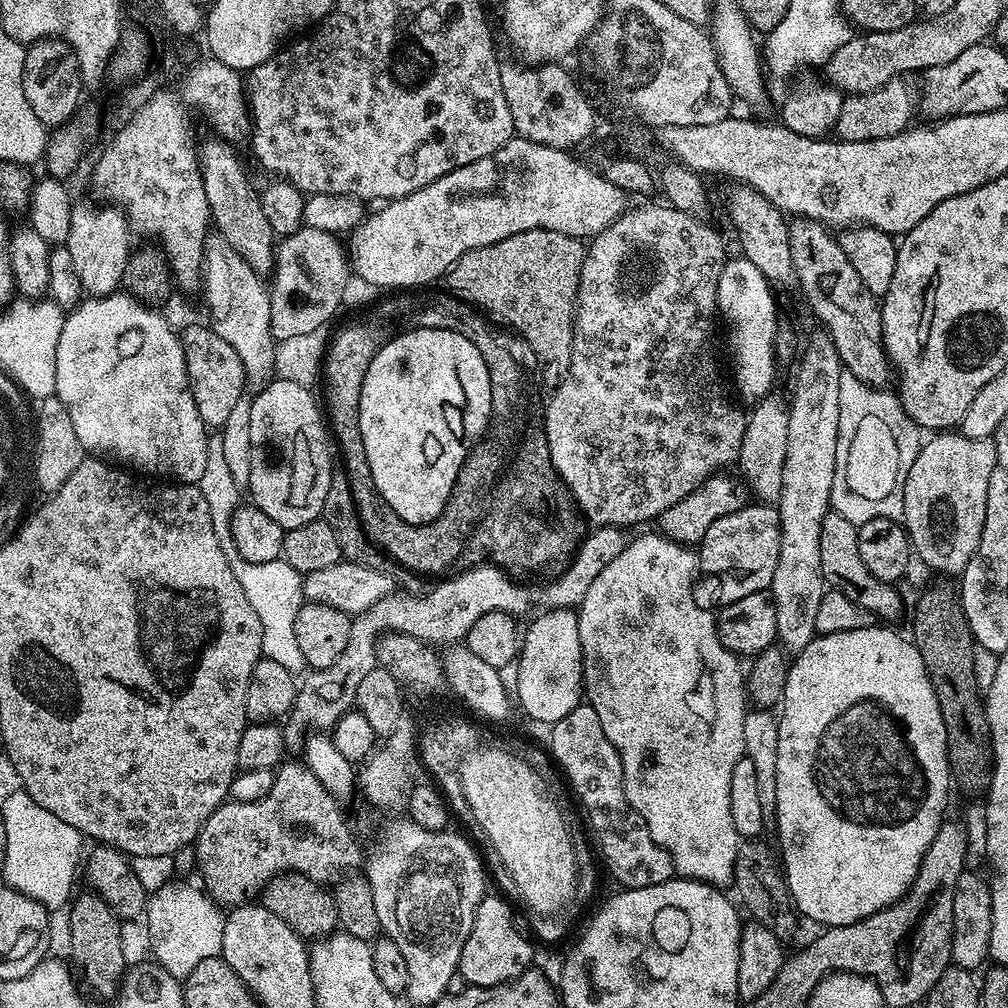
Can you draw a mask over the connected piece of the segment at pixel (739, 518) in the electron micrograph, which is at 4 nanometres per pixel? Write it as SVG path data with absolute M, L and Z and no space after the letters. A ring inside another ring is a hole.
M752 502L734 514L718 518L718 522L706 530L698 545L698 568L701 573L709 572L724 583L724 589L720 592L721 601L733 604L738 602L738 598L746 598L746 594L771 589L774 570L778 566L779 545L779 507Z

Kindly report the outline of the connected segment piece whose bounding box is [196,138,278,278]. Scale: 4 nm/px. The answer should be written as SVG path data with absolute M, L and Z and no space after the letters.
M223 139L200 140L196 149L196 161L200 163L204 177L206 200L212 211L211 223L215 231L226 238L238 254L262 278L271 273L276 263L277 237L272 231L270 222L266 222L266 214L262 214L262 206L257 189L252 189L240 160L231 143Z

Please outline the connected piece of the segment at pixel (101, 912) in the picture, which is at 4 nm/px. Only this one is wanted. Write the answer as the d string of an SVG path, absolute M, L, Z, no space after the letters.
M84 890L79 896L80 893L71 901L72 913L68 916L68 940L72 943L71 963L82 980L84 975L90 991L97 992L100 996L108 996L107 998L115 997L126 971L121 947L122 921L95 892Z

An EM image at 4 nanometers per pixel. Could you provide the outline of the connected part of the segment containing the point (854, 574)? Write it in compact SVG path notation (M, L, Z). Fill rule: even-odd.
M829 510L822 522L820 549L822 550L822 574L824 575L825 585L829 589L846 594L846 598L850 598L850 602L854 602L858 606L870 610L873 617L880 619L881 616L884 619L881 621L892 622L888 620L896 620L903 614L904 604L900 601L899 587L896 584L887 584L878 578L874 578L874 574L870 574L866 570L866 562L862 562L862 554L858 554L857 525L851 524L846 518L842 518L842 514Z

